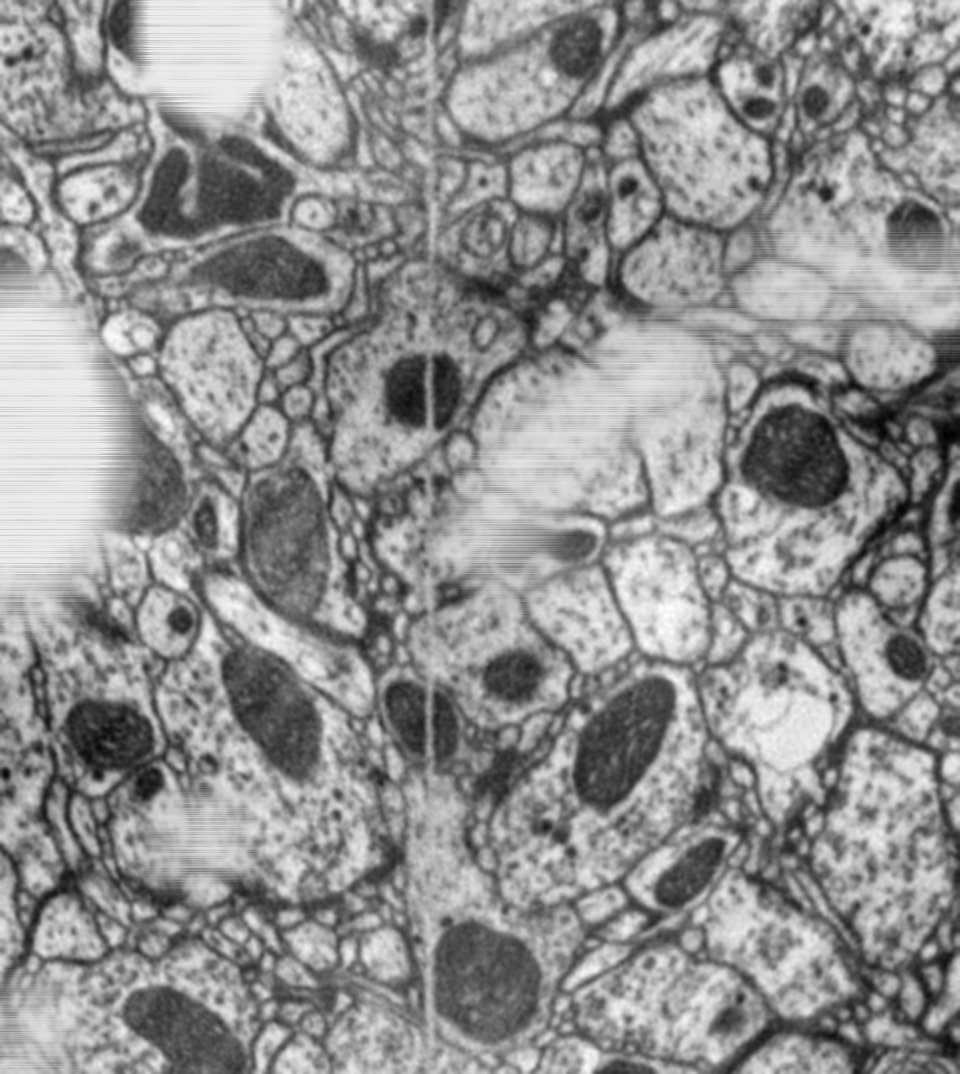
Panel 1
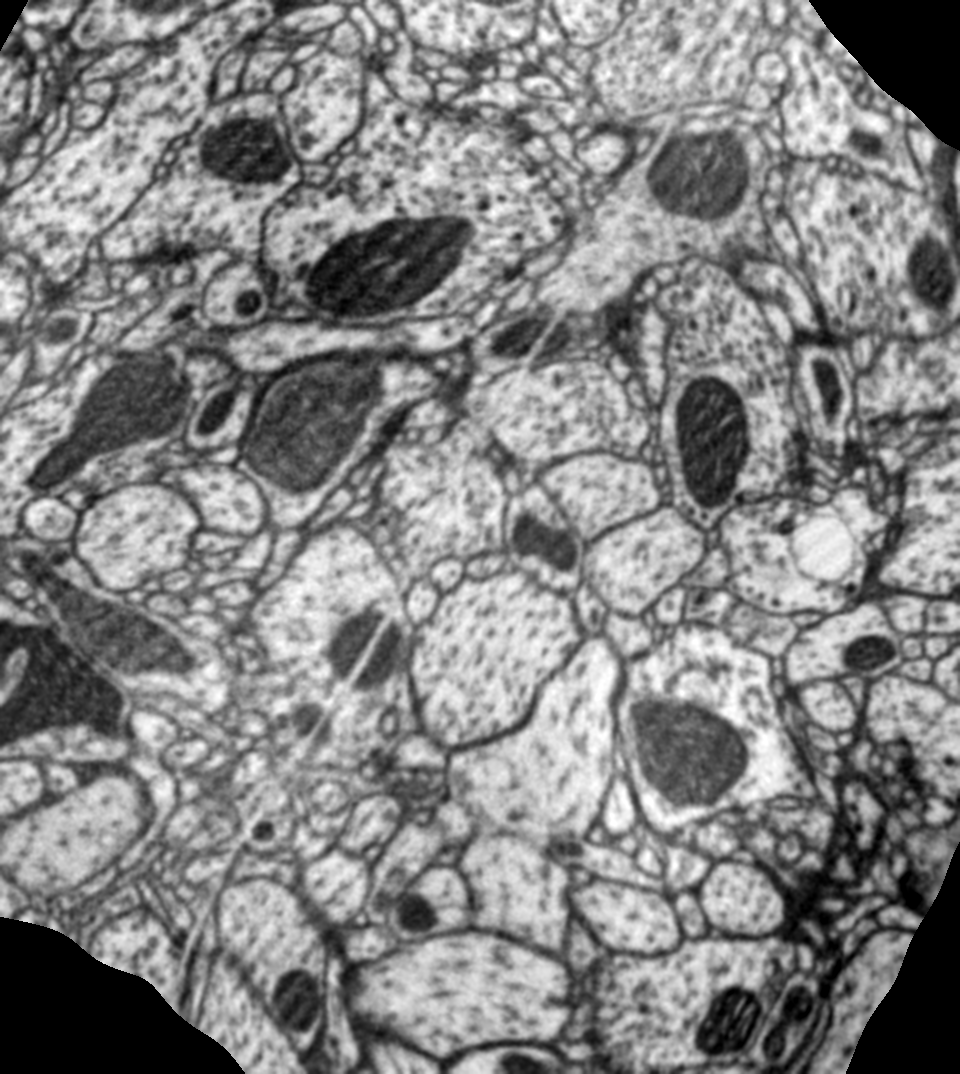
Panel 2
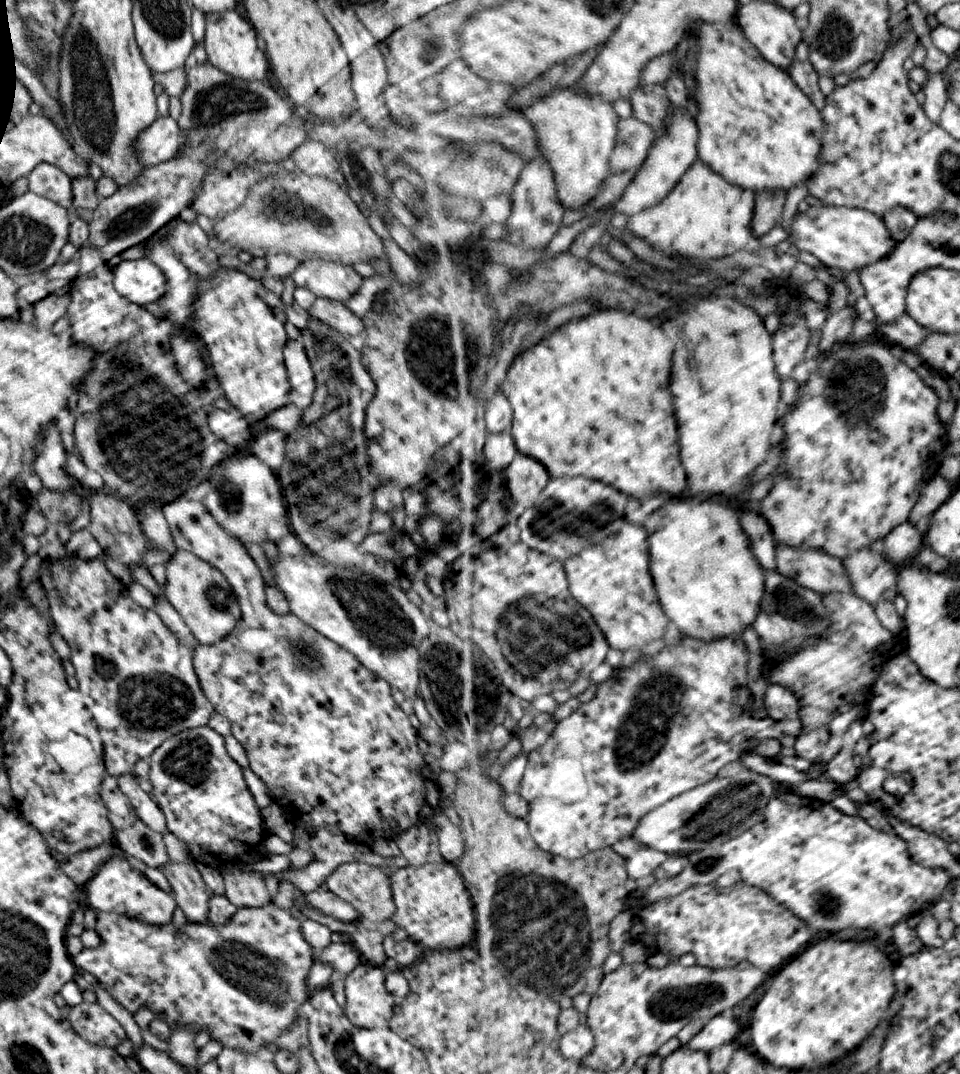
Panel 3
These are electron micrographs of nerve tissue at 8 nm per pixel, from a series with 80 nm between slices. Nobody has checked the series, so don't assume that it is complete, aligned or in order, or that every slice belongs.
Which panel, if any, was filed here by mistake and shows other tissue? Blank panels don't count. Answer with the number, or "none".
none

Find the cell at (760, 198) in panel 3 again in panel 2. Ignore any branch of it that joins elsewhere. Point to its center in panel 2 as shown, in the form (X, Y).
(585, 952)

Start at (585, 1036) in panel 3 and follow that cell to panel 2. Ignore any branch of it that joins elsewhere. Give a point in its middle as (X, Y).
(770, 67)

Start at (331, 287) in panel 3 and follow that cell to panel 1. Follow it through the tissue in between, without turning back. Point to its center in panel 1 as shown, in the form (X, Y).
(306, 331)

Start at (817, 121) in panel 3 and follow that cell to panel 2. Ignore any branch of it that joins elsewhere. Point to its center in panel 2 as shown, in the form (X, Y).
(461, 990)

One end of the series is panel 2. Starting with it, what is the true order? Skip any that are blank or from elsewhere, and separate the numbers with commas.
2, 1, 3

